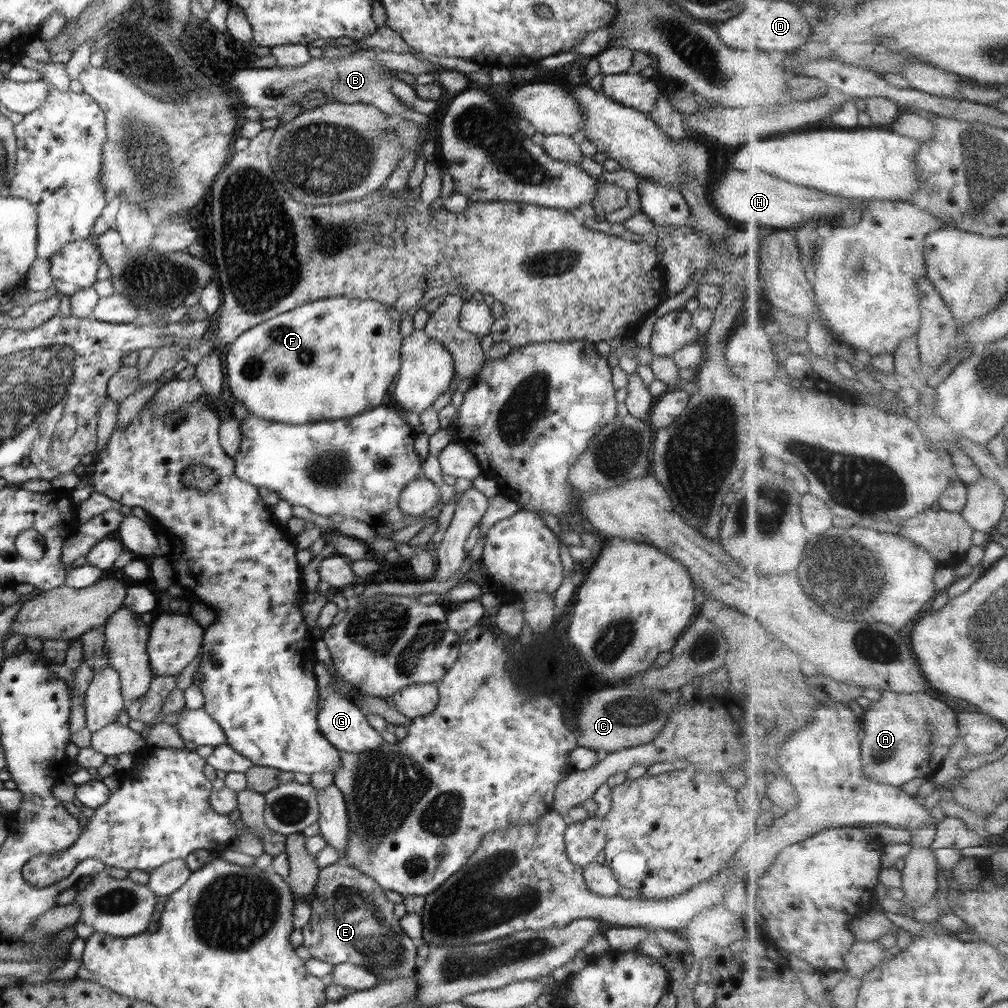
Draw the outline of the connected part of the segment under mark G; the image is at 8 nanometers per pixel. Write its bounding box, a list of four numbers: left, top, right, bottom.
[313,661,385,753]

